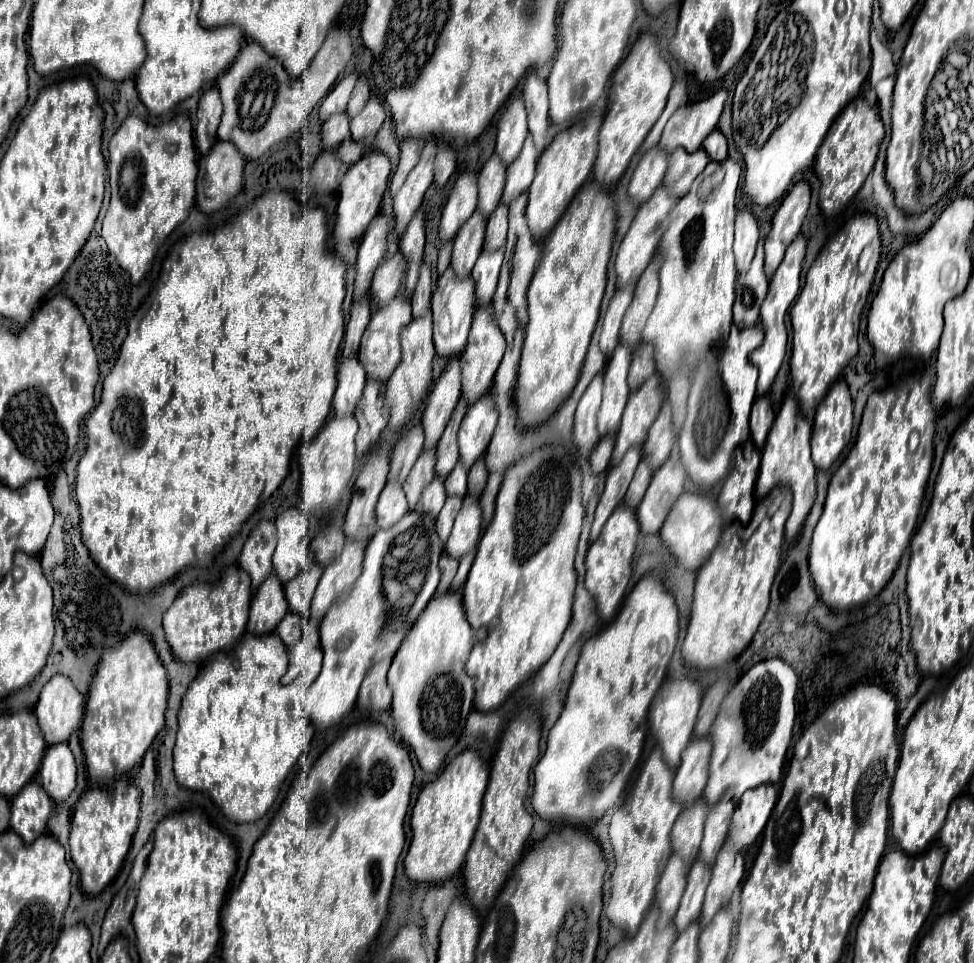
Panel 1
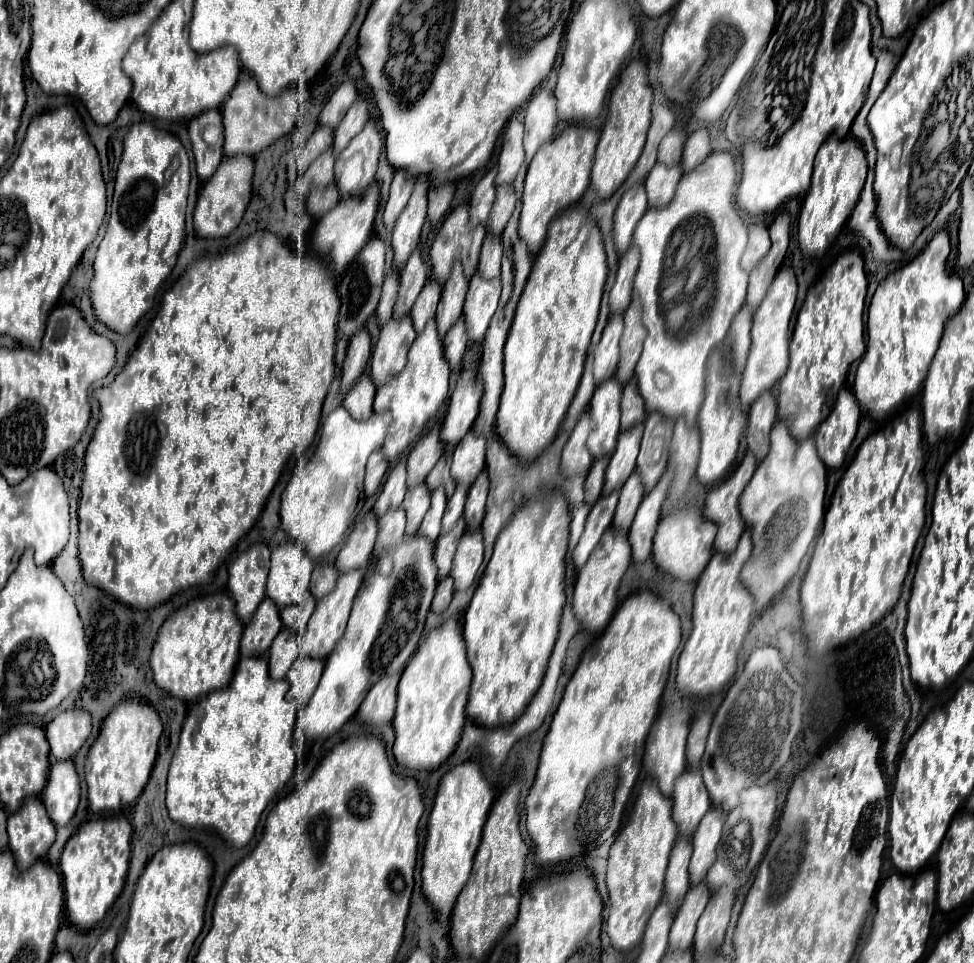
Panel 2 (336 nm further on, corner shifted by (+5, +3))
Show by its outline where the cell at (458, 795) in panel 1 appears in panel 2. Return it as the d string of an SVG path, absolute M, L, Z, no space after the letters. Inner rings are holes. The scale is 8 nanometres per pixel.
M463 762L449 770L437 790L435 806L427 822L427 840L423 850L423 894L431 908L437 914L451 916L451 910L457 902L457 896L465 882L469 880L473 858L481 842L481 832L495 800L491 784L483 778L483 772L477 762Z

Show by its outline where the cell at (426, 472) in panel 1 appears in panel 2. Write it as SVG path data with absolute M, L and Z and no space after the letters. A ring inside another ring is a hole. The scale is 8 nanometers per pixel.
M425 484L407 490L407 496L405 496L401 508L407 514L407 534L409 536L417 534L429 506L431 506L431 492L429 492L429 488Z

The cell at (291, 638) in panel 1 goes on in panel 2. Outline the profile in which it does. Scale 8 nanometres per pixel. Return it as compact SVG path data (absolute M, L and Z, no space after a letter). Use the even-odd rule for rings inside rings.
M281 630L273 640L269 650L269 676L273 680L281 680L287 676L293 660L297 658L297 634L293 630Z

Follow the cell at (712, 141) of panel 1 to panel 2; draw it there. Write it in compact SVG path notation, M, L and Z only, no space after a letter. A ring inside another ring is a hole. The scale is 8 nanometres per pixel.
M705 128L695 130L687 142L685 142L685 150L683 150L683 160L681 160L681 168L683 172L691 172L695 170L707 156L711 154L711 140L709 140L709 132Z

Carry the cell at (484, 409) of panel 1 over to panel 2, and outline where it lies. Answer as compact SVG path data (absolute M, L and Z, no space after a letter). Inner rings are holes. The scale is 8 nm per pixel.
M473 430L457 444L453 452L453 464L451 464L451 476L459 486L471 488L475 478L485 468L485 438L475 434Z

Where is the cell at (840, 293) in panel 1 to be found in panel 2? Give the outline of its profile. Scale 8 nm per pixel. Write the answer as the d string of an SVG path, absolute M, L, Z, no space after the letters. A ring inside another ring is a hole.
M859 252L839 256L829 274L817 280L807 292L791 338L791 362L779 386L779 418L787 422L795 440L809 438L829 416L849 364L865 352L865 294L867 278Z

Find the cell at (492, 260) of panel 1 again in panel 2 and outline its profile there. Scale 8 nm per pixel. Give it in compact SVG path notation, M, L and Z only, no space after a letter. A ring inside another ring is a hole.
M479 272L469 282L469 292L465 300L463 318L467 324L467 334L471 342L481 344L487 332L487 326L497 310L501 296L501 280L487 280Z

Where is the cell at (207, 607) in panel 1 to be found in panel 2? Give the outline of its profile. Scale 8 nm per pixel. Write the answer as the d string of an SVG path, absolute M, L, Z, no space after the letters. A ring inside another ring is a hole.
M217 592L205 598L195 598L173 616L169 616L153 644L151 672L157 688L187 704L197 702L205 694L225 688L231 682L239 660L243 624L233 610L229 594Z

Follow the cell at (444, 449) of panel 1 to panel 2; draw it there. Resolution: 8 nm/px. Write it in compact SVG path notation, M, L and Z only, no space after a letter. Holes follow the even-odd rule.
M449 446L449 448L445 448L445 452L443 452L443 456L439 458L437 466L431 470L429 478L425 480L425 484L427 484L427 488L429 488L431 492L433 492L435 488L443 486L443 488L447 490L447 494L451 496L451 490L455 488L455 482L453 482L453 478L451 478L451 472L449 472L451 454L453 454L453 448L451 448L451 446Z

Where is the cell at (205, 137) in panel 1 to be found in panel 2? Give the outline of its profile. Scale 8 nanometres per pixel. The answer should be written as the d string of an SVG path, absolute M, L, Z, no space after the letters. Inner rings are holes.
M209 110L201 118L193 118L189 124L189 138L197 162L197 174L201 182L207 182L223 160L223 124L221 112Z

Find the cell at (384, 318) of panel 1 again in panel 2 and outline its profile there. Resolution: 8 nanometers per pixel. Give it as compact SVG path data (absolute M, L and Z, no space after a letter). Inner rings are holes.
M409 316L401 320L389 320L381 328L381 336L371 358L371 378L377 386L389 382L389 378L397 376L405 368L407 352L415 336L417 334Z

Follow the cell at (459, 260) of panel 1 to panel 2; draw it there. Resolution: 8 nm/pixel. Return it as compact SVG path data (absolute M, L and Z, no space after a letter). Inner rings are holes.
M457 262L455 268L453 268L451 278L443 286L441 302L439 302L439 308L437 308L439 338L445 338L447 330L461 318L465 290L467 290L467 278L463 276L463 266Z

